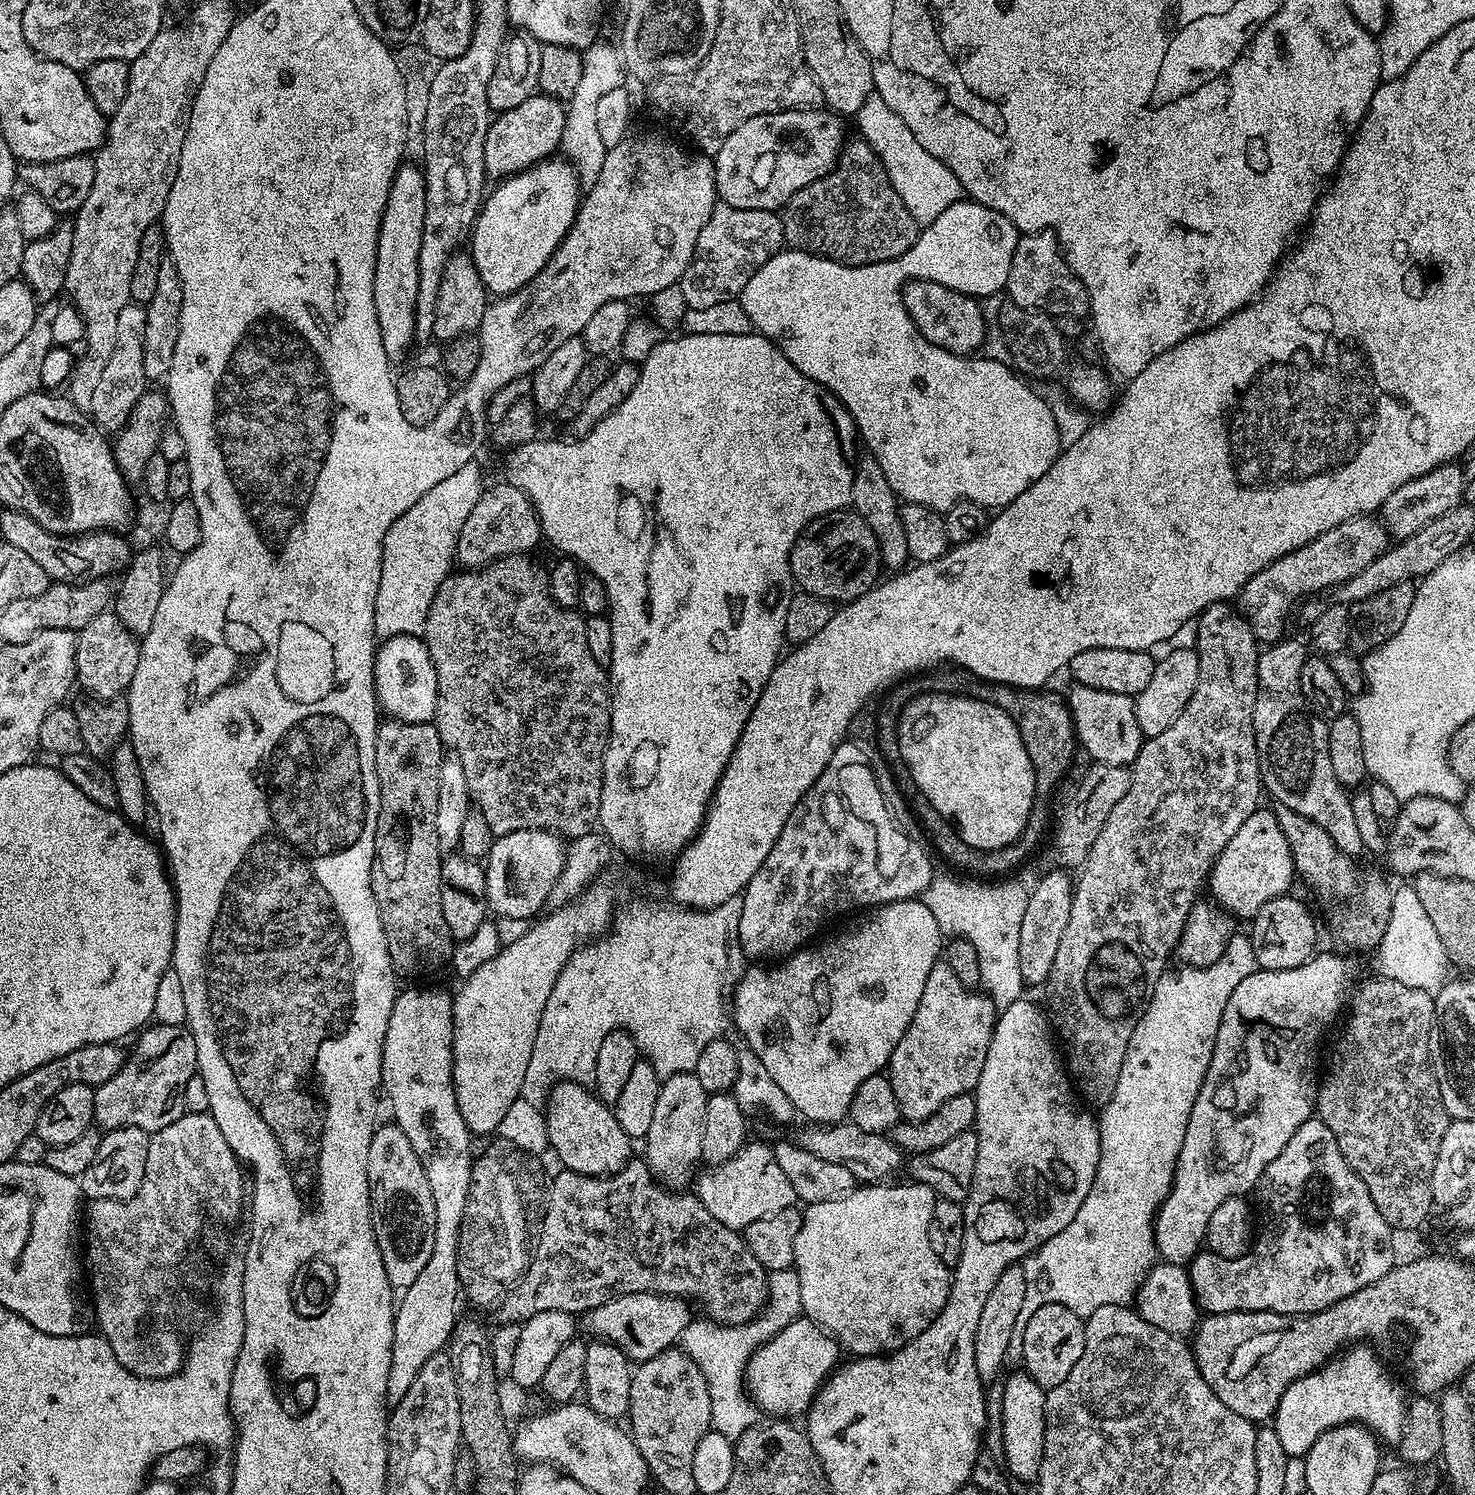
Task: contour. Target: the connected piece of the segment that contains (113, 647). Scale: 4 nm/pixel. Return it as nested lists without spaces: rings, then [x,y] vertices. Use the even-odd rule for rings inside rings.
[[[109,610],[98,614],[98,618],[86,622],[86,626],[76,633],[76,679],[79,687],[84,687],[89,697],[98,700],[115,700],[123,697],[134,678],[134,670],[138,670],[138,654],[140,640],[118,622],[115,611]]]

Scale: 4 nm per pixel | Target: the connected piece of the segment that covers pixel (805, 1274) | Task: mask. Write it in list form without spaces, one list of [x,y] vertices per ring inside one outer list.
[[[896,1182],[858,1186],[846,1198],[807,1205],[794,1242],[794,1267],[802,1286],[803,1315],[819,1324],[841,1349],[849,1348],[856,1358],[896,1352],[918,1338],[946,1306],[952,1285],[951,1271],[940,1260],[932,1233],[936,1191],[915,1182],[892,1183]]]

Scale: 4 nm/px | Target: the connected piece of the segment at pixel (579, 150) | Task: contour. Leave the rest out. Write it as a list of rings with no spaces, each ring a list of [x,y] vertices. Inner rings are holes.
[[[597,42],[583,49],[582,79],[578,81],[574,94],[566,101],[566,126],[562,130],[560,148],[563,155],[574,165],[580,177],[581,189],[587,190],[598,182],[598,173],[602,171],[602,162],[606,162],[609,148],[602,146],[602,137],[598,135],[597,107],[601,98],[609,90],[618,90],[625,83],[626,69],[621,56],[615,47]]]

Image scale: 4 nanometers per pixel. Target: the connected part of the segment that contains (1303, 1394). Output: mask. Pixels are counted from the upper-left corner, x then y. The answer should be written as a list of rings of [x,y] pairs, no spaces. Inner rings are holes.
[[[1360,1342],[1341,1351],[1316,1371],[1295,1380],[1286,1390],[1286,1394],[1282,1394],[1276,1407],[1274,1427],[1290,1458],[1305,1457],[1320,1435],[1340,1424],[1364,1425],[1376,1436],[1378,1441],[1385,1445],[1387,1443],[1392,1446],[1399,1445],[1404,1429],[1404,1420],[1408,1417],[1408,1400],[1406,1395],[1404,1396],[1403,1386],[1388,1373],[1387,1366],[1380,1361],[1379,1354],[1372,1348],[1375,1347]]]

